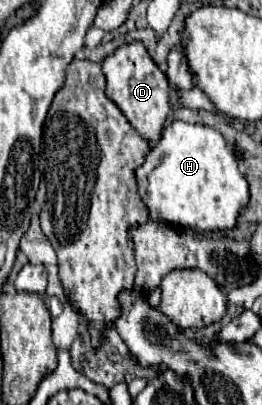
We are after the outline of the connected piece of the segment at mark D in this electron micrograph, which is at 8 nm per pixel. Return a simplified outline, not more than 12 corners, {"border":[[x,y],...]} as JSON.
{"border":[[142,42],[102,62],[106,96],[156,144],[170,82]]}

